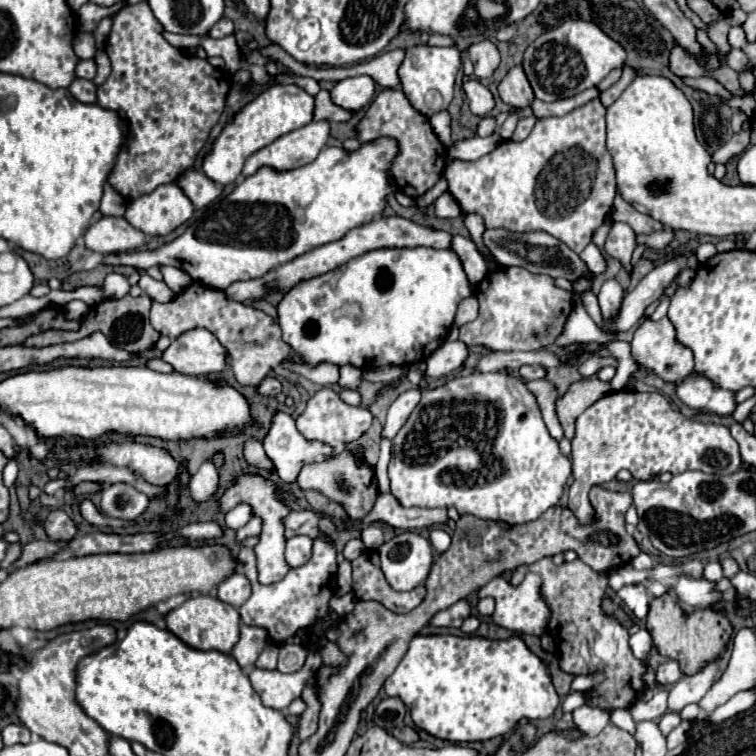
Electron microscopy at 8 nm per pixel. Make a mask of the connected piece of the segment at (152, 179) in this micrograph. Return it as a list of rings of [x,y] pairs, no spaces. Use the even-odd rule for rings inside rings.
[[[135,3],[113,15],[111,33],[107,39],[107,55],[113,71],[109,79],[97,89],[97,103],[103,109],[115,111],[127,121],[127,139],[115,159],[109,173],[111,187],[125,197],[125,201],[137,199],[141,193],[151,193],[163,183],[173,183],[185,171],[185,149],[203,149],[211,133],[211,127],[219,121],[225,99],[231,87],[231,79],[223,71],[211,67],[207,59],[185,55],[181,49],[169,45],[161,37],[161,23],[153,17],[147,3]]]

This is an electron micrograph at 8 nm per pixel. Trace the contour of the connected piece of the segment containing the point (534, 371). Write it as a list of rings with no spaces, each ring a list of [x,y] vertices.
[[[523,365],[519,369],[519,375],[525,379],[525,381],[533,381],[533,379],[543,379],[545,377],[545,369],[541,365]]]

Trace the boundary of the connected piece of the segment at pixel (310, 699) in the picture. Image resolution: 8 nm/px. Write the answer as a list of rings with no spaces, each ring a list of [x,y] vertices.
[[[305,687],[301,697],[307,701],[307,709],[301,715],[301,721],[299,721],[299,727],[297,727],[297,735],[301,740],[305,740],[317,731],[321,703],[319,703],[317,693],[315,693],[313,687]]]

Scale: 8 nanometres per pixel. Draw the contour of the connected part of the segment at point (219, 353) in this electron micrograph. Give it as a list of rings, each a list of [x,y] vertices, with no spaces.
[[[191,329],[173,339],[161,359],[185,375],[219,375],[225,365],[225,349],[207,329]]]

